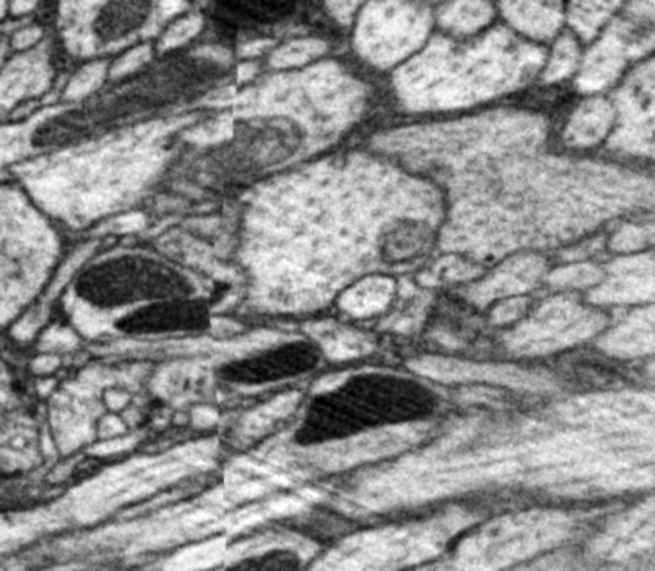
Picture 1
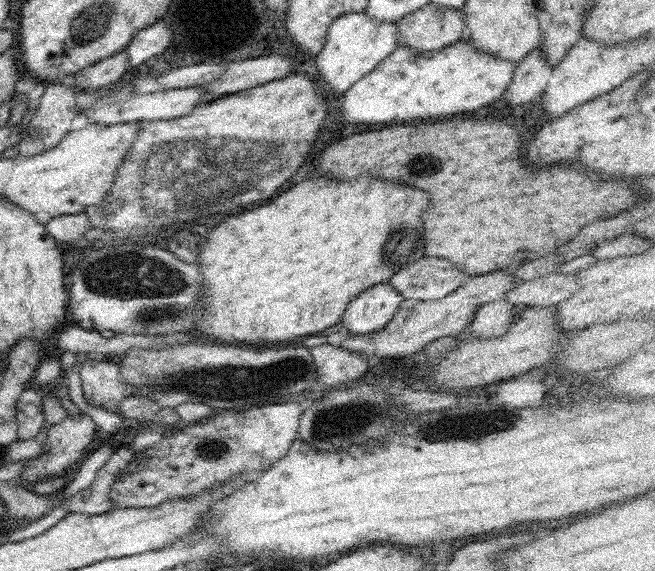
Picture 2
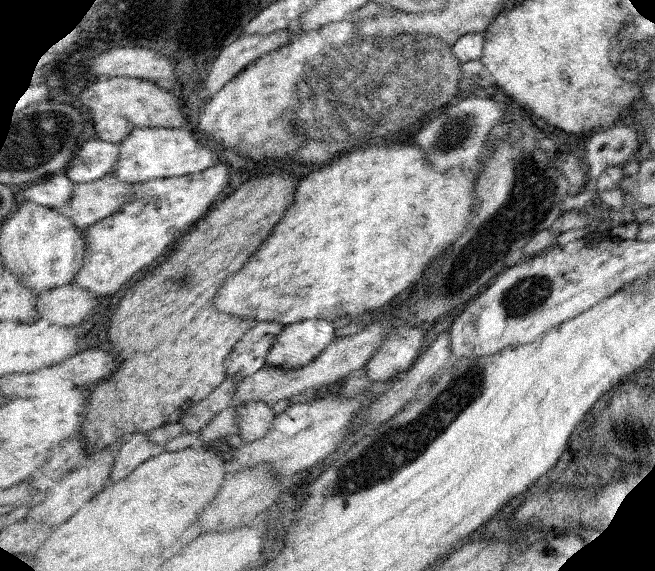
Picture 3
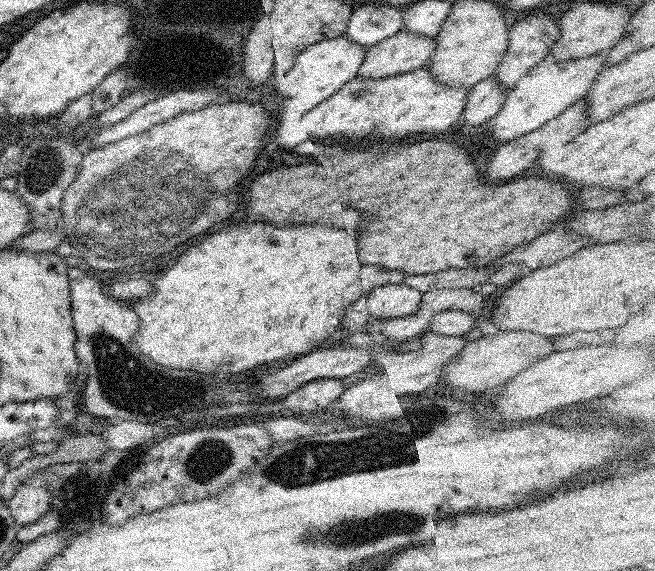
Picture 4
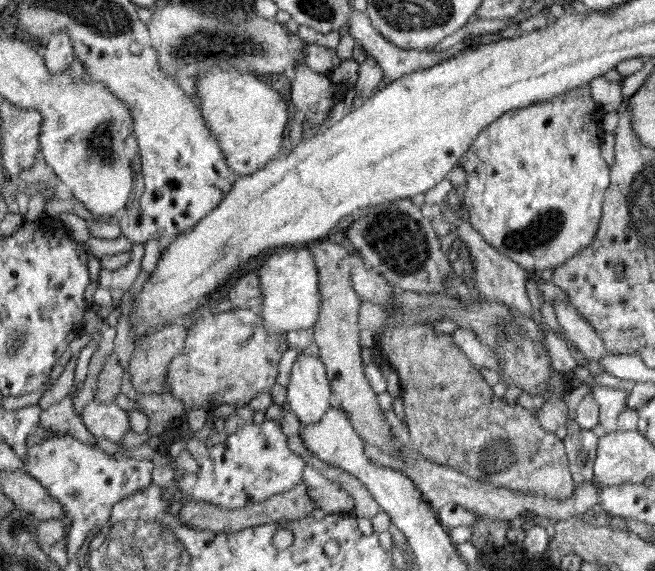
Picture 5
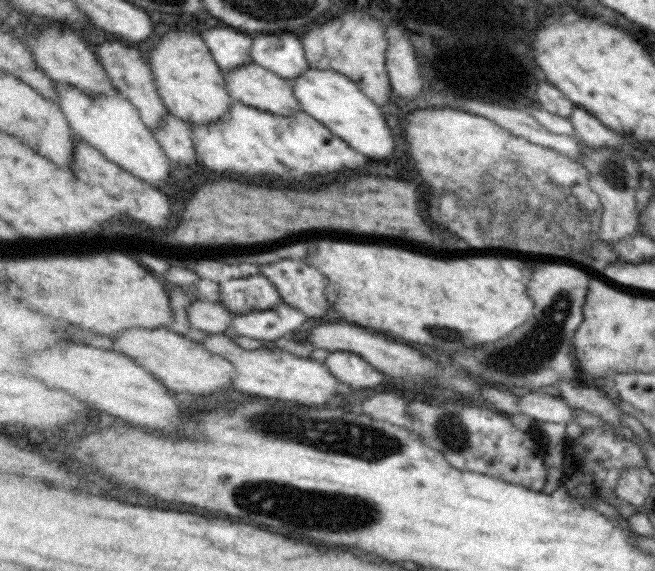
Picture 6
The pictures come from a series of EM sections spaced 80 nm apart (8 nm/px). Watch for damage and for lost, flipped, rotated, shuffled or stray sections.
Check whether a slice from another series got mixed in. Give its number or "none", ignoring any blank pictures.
5

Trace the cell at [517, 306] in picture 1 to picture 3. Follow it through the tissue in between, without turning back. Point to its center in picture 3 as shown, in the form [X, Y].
[253, 419]

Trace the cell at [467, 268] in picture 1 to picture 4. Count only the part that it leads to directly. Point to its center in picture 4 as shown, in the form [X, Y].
[356, 317]

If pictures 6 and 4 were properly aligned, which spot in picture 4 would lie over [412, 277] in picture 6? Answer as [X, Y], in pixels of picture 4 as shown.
[248, 309]

